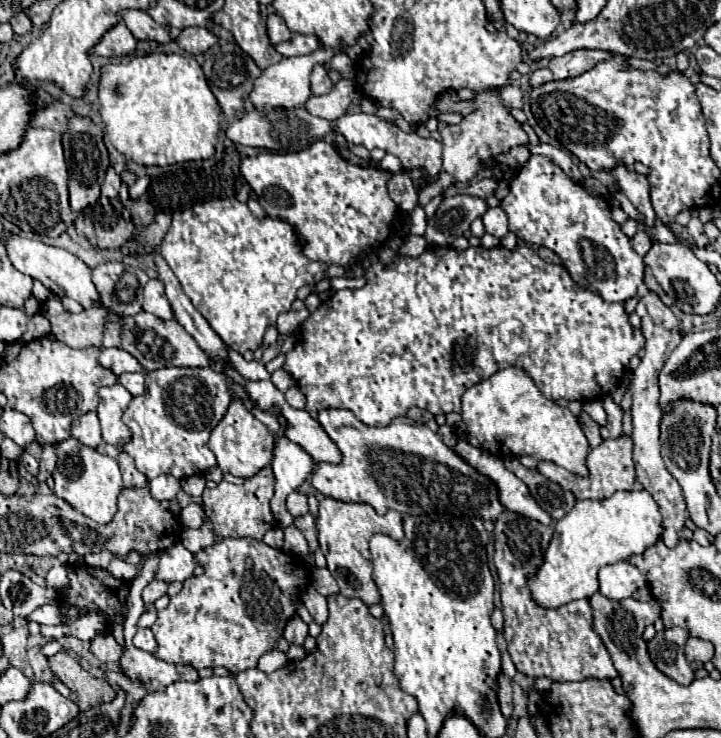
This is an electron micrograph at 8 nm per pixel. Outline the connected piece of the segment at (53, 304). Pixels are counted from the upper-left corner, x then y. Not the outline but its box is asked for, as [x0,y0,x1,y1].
[38,294,108,348]

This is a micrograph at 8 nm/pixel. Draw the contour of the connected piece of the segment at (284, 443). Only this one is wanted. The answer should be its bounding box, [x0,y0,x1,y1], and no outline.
[272,426,314,530]

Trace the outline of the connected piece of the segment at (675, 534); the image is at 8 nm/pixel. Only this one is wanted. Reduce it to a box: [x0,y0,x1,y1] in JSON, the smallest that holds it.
[632,292,688,548]

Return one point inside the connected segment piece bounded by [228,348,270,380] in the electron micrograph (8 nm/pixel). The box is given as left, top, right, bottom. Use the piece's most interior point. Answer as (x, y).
(253, 370)

